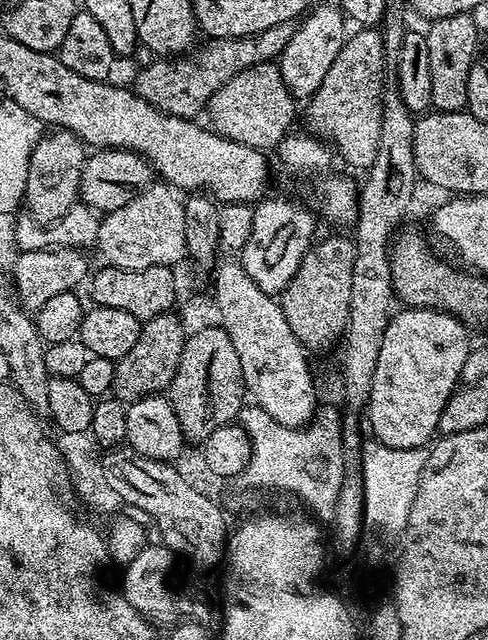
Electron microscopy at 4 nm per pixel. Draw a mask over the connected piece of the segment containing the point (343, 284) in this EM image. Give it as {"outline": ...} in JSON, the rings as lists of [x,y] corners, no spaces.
{"outline":[[[347,235],[329,236],[326,240],[318,239],[309,245],[303,254],[303,262],[299,262],[299,270],[295,270],[295,278],[287,282],[287,286],[279,293],[279,303],[283,310],[283,318],[287,318],[287,326],[295,333],[295,338],[304,344],[306,349],[329,348],[340,341],[349,325],[349,307],[351,306],[352,263],[355,262],[356,250],[354,241]]]}

